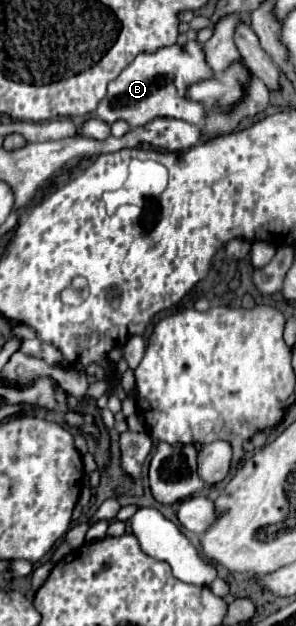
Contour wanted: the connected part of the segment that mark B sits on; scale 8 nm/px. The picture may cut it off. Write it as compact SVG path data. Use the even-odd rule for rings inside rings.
M187 41L185 47L171 45L157 53L139 53L133 63L129 63L117 79L109 83L107 97L95 109L95 119L105 123L115 123L117 119L127 121L131 127L143 127L157 117L175 117L199 125L203 121L203 105L185 99L185 89L191 83L211 77L213 71L207 67L203 49L197 41Z

